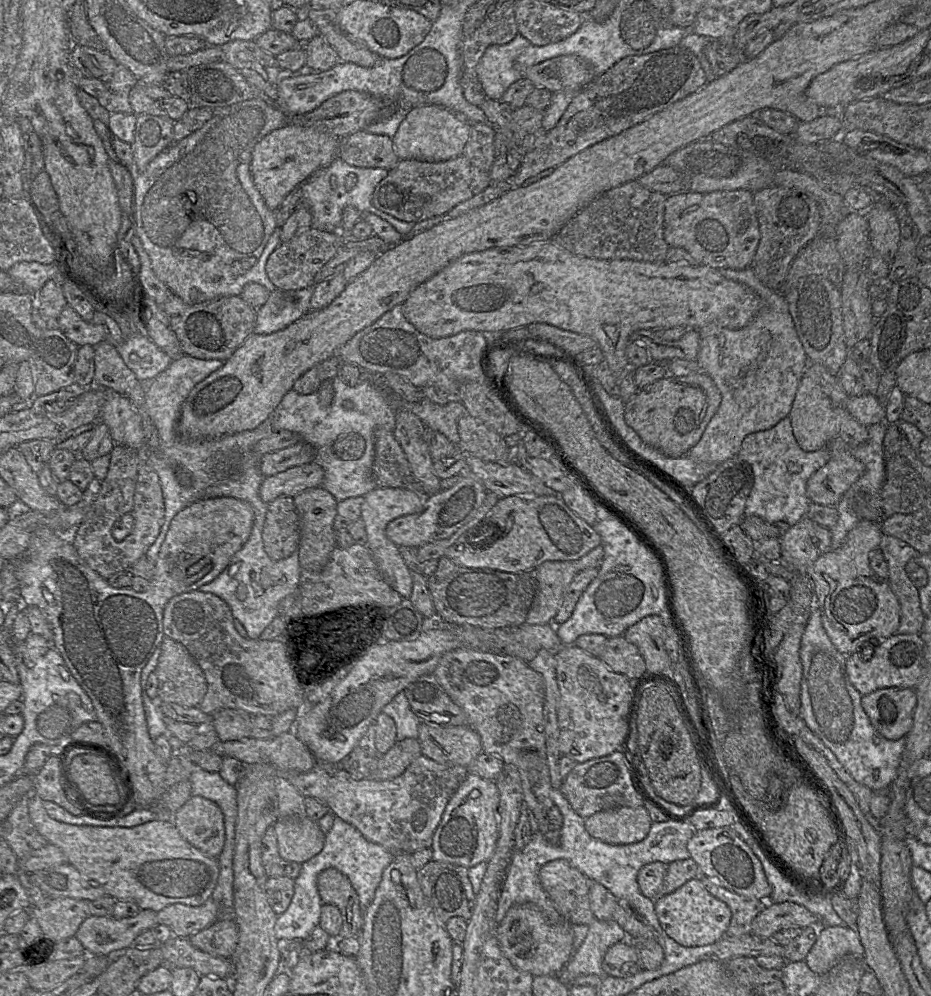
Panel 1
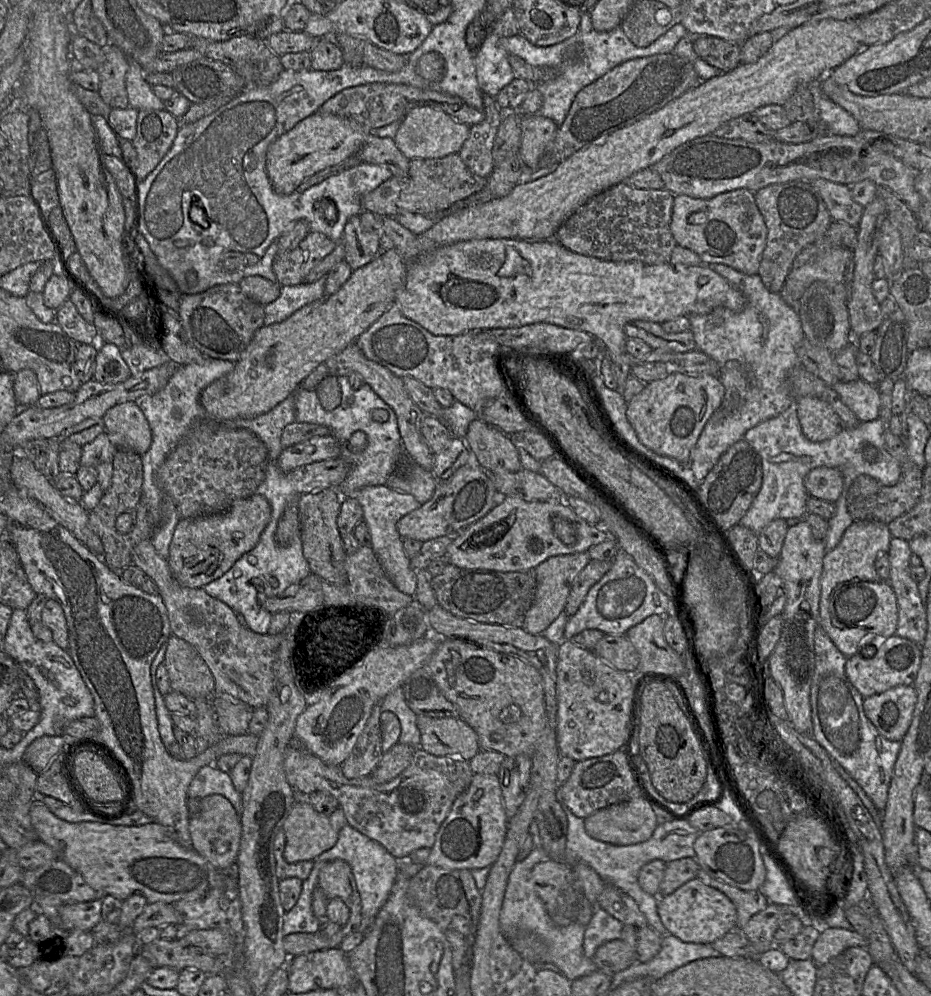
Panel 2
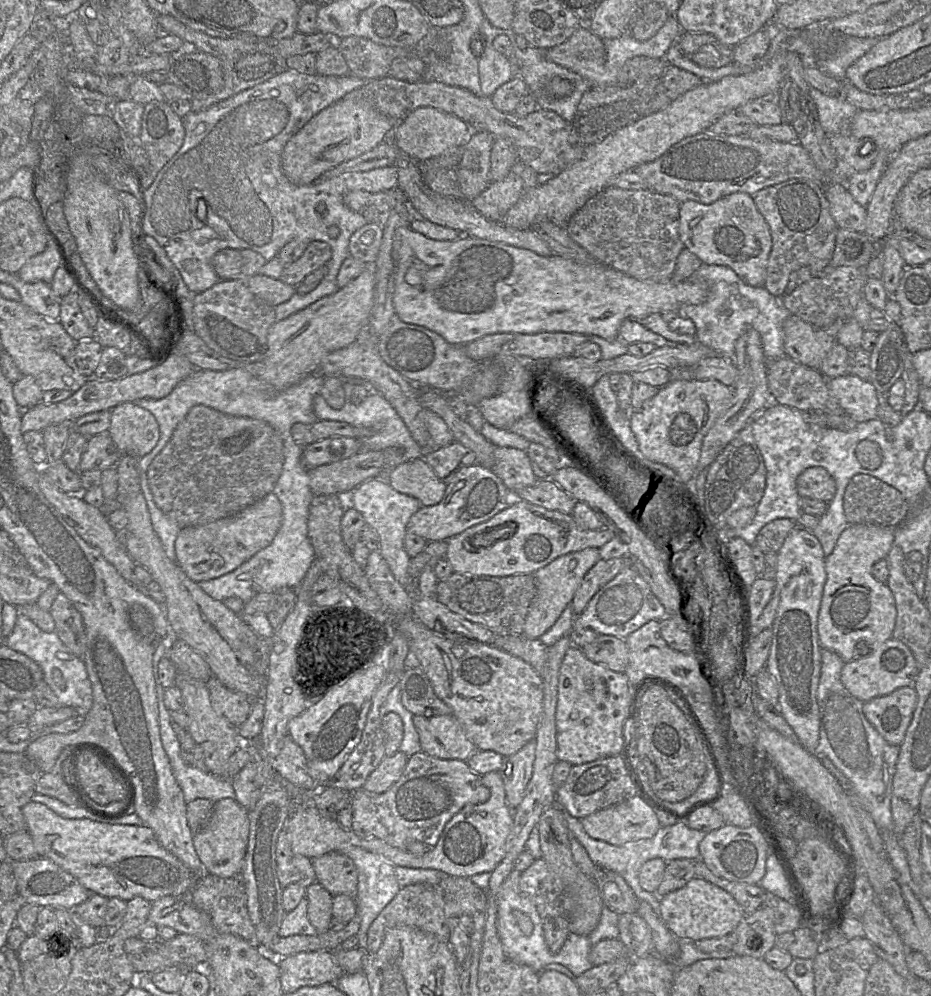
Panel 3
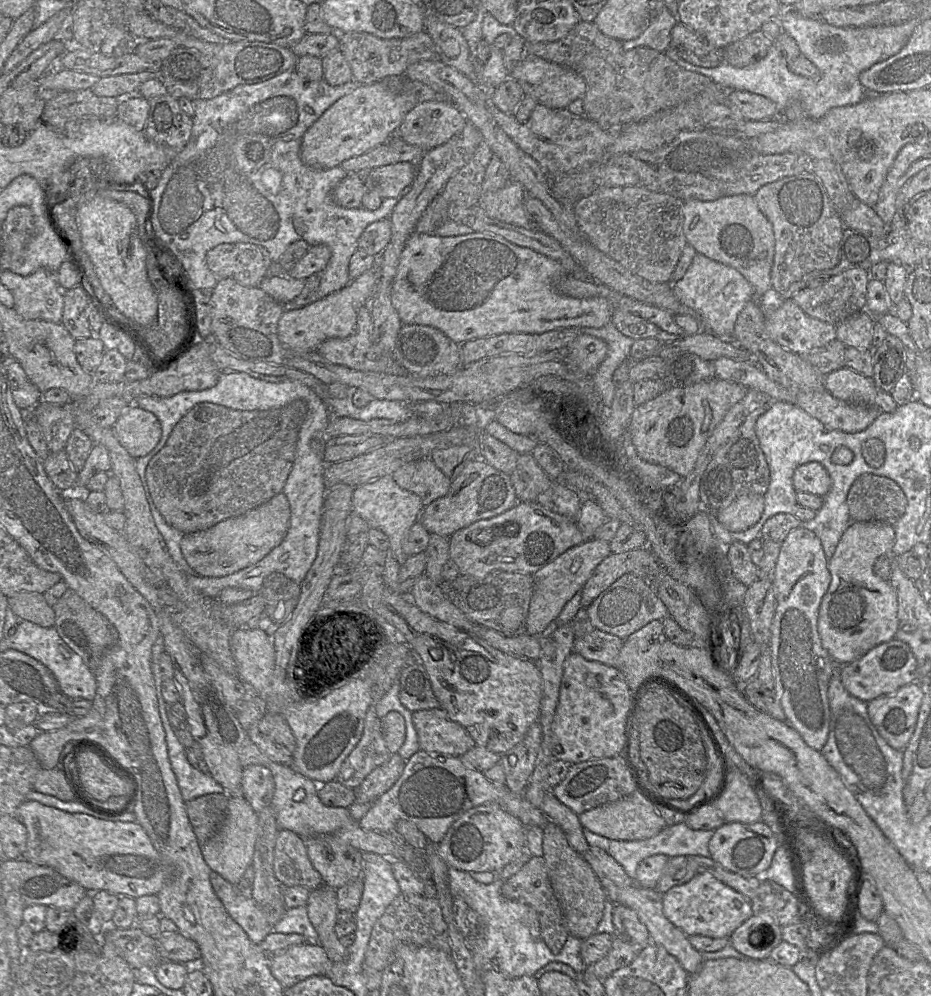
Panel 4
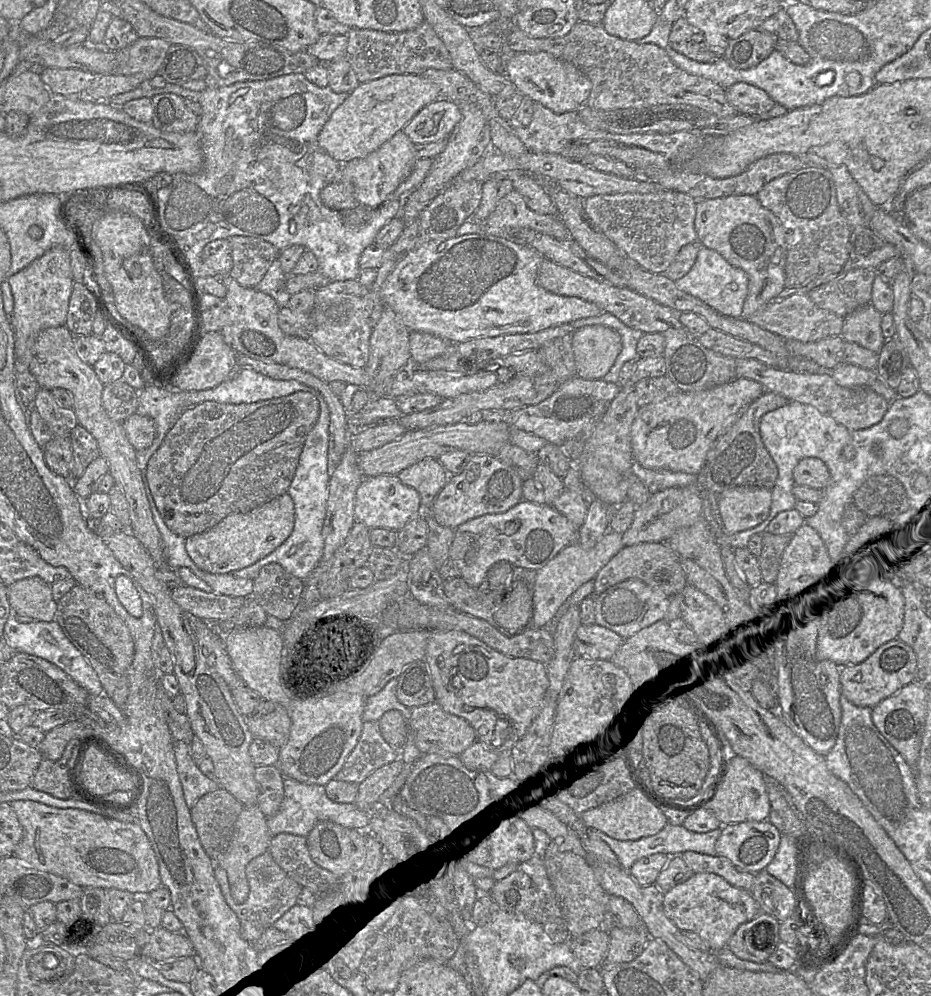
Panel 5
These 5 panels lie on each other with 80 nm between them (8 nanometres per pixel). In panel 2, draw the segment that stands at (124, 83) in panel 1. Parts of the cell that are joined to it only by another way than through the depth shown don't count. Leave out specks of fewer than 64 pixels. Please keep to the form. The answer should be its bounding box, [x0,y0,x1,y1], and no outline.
[97,43,130,108]

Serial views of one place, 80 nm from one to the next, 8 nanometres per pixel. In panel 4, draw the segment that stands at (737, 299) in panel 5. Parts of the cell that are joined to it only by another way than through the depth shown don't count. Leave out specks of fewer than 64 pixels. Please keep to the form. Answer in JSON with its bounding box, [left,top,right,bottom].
[672,253,755,339]

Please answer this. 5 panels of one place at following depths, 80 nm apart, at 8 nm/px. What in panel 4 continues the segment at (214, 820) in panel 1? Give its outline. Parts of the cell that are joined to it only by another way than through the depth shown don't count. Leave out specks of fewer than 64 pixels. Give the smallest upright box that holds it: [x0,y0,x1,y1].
[201,796,258,885]

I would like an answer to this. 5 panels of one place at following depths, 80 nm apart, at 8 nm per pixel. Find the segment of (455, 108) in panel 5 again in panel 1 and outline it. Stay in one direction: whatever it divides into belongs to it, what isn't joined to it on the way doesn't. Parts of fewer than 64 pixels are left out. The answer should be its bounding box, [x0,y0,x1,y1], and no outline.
[392,105,471,162]

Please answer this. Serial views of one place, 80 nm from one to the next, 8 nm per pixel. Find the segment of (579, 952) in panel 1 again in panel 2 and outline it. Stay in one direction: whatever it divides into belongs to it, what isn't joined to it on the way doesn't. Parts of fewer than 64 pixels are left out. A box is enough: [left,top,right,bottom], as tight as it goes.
[583,906,623,959]

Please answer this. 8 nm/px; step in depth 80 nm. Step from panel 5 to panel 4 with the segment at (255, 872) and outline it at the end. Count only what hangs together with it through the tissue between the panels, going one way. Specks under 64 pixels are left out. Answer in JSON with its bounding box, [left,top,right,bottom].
[210,865,274,945]

